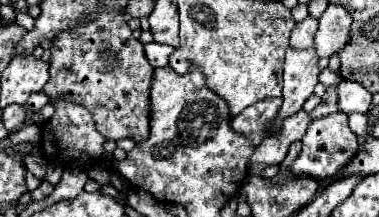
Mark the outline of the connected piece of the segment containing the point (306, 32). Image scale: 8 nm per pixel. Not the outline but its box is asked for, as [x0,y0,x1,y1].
[291,16,317,48]

